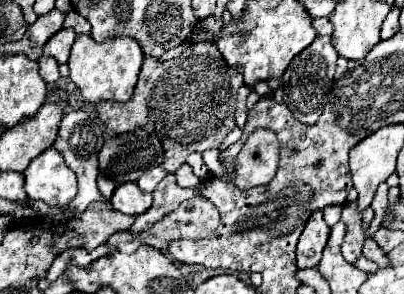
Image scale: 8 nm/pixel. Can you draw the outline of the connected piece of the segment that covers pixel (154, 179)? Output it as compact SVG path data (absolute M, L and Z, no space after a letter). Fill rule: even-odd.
M157 164L157 166L153 166L149 172L145 172L145 174L137 180L137 184L139 184L139 188L141 188L143 192L153 192L153 190L157 188L157 184L159 184L165 176L167 176L165 168L163 168L161 164Z

